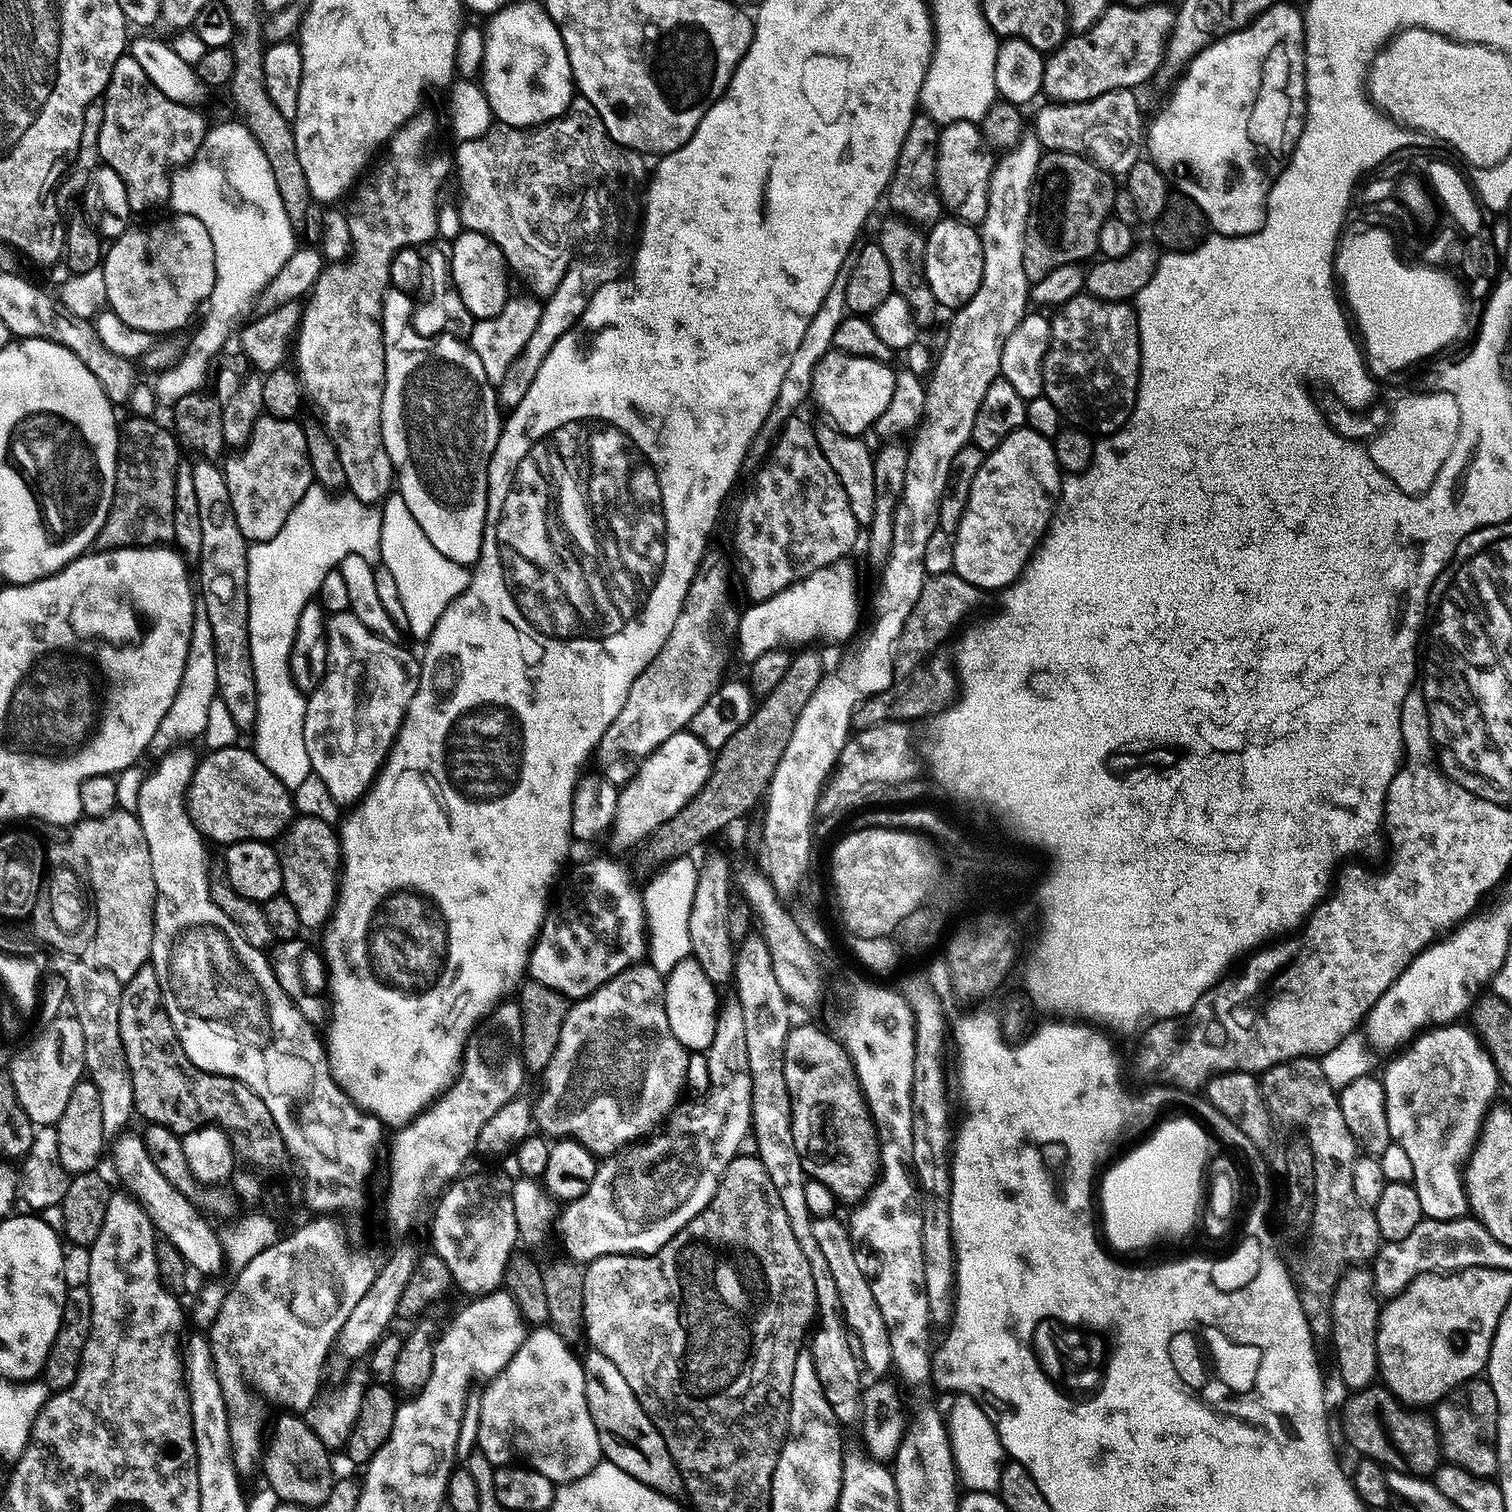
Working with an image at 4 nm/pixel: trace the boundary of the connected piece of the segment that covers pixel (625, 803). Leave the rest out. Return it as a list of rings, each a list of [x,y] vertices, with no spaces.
[[[685,730],[666,738],[650,755],[639,761],[640,773],[625,788],[619,789],[618,810],[614,833],[620,844],[643,841],[655,832],[656,827],[665,824],[678,810],[682,810],[702,790],[712,773],[713,753],[695,736]]]

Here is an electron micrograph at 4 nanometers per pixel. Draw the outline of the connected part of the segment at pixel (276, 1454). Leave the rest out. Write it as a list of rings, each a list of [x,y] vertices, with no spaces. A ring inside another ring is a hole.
[[[284,1414],[276,1420],[272,1428],[272,1437],[267,1437],[262,1452],[262,1468],[268,1479],[267,1487],[272,1489],[277,1501],[285,1504],[303,1505],[305,1509],[315,1510],[326,1498],[334,1483],[332,1460],[329,1449],[316,1437],[304,1418],[296,1414]]]

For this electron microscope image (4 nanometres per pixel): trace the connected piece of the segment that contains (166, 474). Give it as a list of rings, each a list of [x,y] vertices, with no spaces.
[[[135,414],[129,417],[118,428],[120,444],[116,447],[112,505],[95,542],[101,552],[110,552],[113,548],[164,546],[174,541],[174,482],[176,465],[181,459],[177,437],[169,429],[168,433],[162,425],[155,424],[155,419]]]

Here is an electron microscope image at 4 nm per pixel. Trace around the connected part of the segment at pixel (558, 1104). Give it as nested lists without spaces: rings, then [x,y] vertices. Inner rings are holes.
[[[642,962],[637,966],[630,966],[622,974],[618,974],[589,996],[583,996],[581,1000],[575,1001],[569,1007],[566,1018],[562,1024],[562,1034],[558,1036],[558,1046],[554,1050],[554,1058],[544,1067],[542,1079],[544,1079],[544,1090],[540,1094],[540,1101],[534,1104],[534,1124],[541,1133],[547,1134],[552,1138],[573,1138],[580,1144],[586,1146],[597,1157],[603,1158],[611,1156],[619,1148],[626,1144],[639,1141],[663,1116],[676,1108],[681,1099],[680,1091],[684,1088],[684,1079],[688,1076],[688,1058],[690,1052],[683,1048],[674,1034],[671,1033],[670,1023],[667,1021],[666,1006],[664,1005],[664,983],[665,977],[654,970],[651,963]]]

